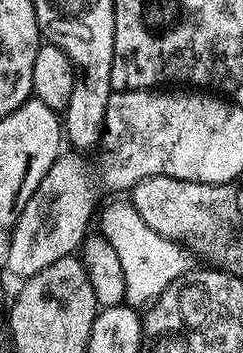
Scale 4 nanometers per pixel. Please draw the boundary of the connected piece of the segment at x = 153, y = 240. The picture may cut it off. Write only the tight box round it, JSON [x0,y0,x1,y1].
[100,201,192,309]

